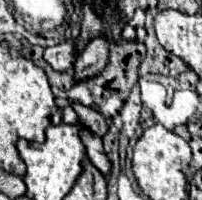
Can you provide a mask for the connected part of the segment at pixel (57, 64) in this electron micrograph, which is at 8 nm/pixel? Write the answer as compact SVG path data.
M74 27L72 39L60 43L58 47L46 47L44 49L44 61L54 69L54 71L68 71L74 65L74 41L80 33L80 27Z

